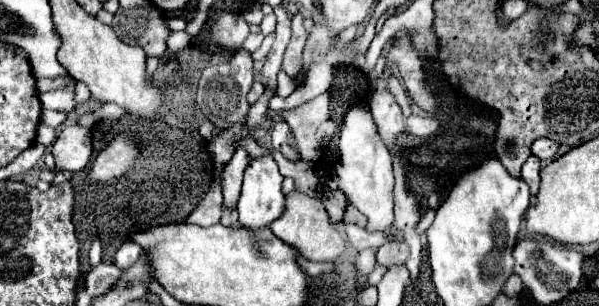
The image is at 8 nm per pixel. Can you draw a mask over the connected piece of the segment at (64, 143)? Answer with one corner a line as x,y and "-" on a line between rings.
72,125
64,127
52,145
52,155
56,167
62,171
80,171
88,165
92,155
92,137
90,129

